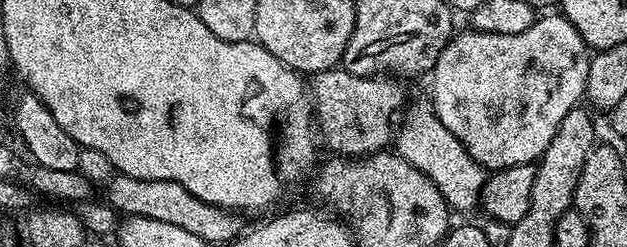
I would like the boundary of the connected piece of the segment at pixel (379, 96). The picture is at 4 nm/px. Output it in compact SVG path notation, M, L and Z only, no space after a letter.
M340 66L325 72L311 73L310 92L314 97L314 120L319 131L321 128L328 139L328 148L332 151L329 153L340 158L359 158L385 151L393 143L394 121L405 107L404 88L396 80L399 79L389 78L384 74L355 76Z

